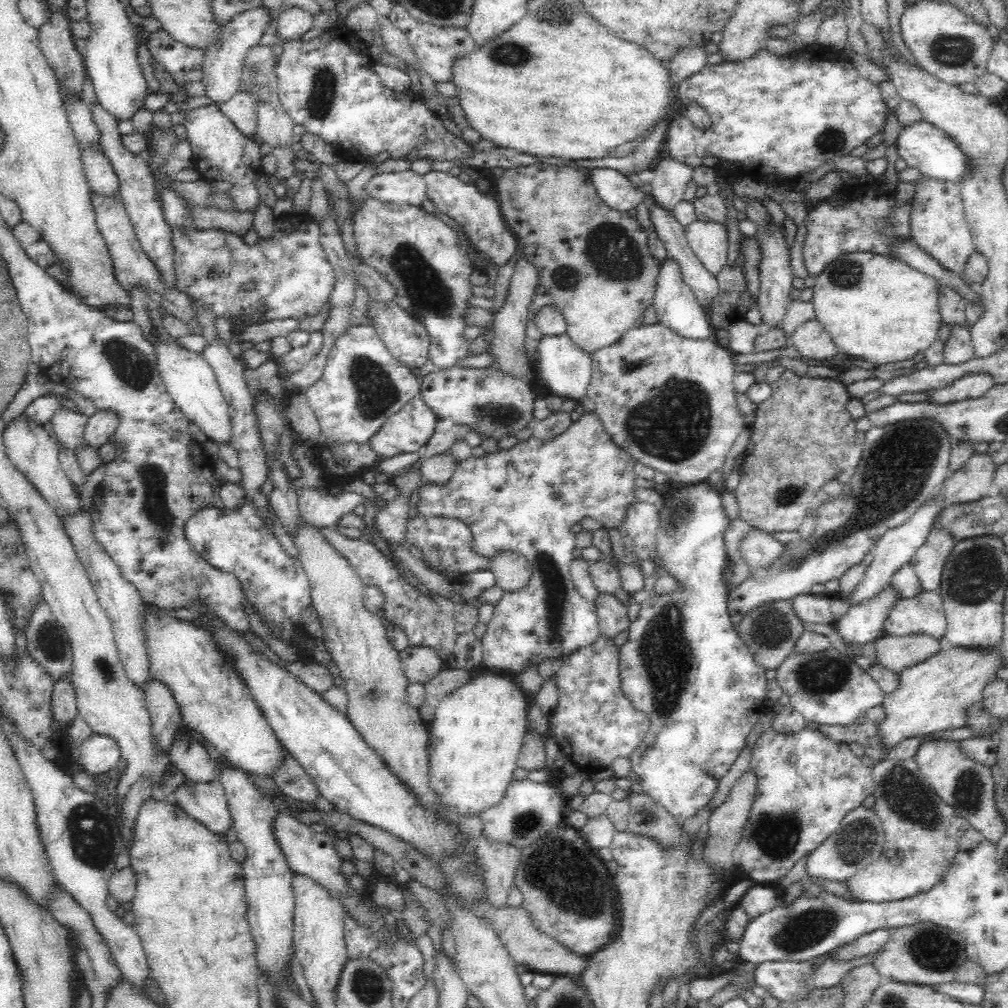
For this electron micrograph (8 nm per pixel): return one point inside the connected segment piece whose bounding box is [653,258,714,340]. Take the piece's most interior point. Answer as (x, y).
(676, 306)

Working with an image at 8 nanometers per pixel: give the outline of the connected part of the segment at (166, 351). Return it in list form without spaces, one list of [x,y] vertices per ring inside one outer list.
[[[170,337],[165,343],[158,343],[155,347],[155,357],[170,397],[178,408],[195,423],[206,435],[208,440],[220,443],[230,443],[231,422],[228,412],[228,403],[218,386],[216,375],[209,361],[202,357],[201,352],[194,352],[178,345],[176,337]]]

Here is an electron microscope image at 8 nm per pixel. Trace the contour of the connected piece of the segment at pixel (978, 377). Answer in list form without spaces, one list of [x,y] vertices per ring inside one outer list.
[[[967,374],[943,387],[928,389],[925,393],[926,396],[929,396],[928,403],[952,404],[966,399],[978,398],[994,385],[994,377],[991,374]]]

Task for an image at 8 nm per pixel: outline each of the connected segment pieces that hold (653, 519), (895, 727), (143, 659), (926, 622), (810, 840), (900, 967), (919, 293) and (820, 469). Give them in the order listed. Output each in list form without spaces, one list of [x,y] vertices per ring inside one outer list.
[[[634,501],[628,505],[626,520],[620,528],[621,535],[628,535],[634,541],[632,548],[640,560],[652,558],[656,563],[657,575],[665,574],[657,564],[657,534],[660,526],[658,504]]]
[[[953,646],[940,650],[925,661],[906,667],[897,673],[898,688],[885,693],[882,708],[885,718],[878,724],[878,738],[881,746],[893,757],[890,748],[902,740],[924,737],[944,730],[966,727],[965,710],[970,705],[983,706],[983,688],[996,677],[999,667],[1004,667],[998,648],[994,650],[974,650]]]
[[[82,510],[68,519],[60,517],[60,520],[65,528],[65,534],[76,549],[78,559],[82,561],[86,574],[90,577],[98,602],[111,620],[114,640],[125,673],[138,688],[144,690],[150,681],[150,673],[145,636],[141,629],[143,600],[138,590],[121,575],[119,566],[110,558],[107,551],[97,543],[92,533],[92,521],[88,512]]]
[[[924,590],[914,598],[894,602],[883,624],[884,634],[929,634],[940,639],[945,636],[946,628],[943,599],[936,591]]]
[[[771,727],[762,733],[759,739],[754,743],[751,748],[751,763],[749,764],[752,769],[754,769],[754,776],[756,776],[756,790],[753,803],[751,804],[751,809],[749,812],[749,817],[743,826],[741,840],[735,846],[740,852],[740,862],[737,866],[737,871],[745,874],[746,878],[756,881],[758,884],[770,884],[776,879],[786,876],[794,864],[810,854],[814,849],[817,849],[822,842],[826,840],[831,834],[834,834],[838,830],[841,820],[854,808],[862,806],[862,801],[870,794],[874,792],[874,781],[871,775],[871,766],[865,762],[864,758],[858,757],[852,754],[847,743],[840,743],[829,739],[826,735],[821,734],[817,729],[807,728],[800,730],[800,732],[790,733],[790,734],[779,734],[775,732]]]
[[[932,922],[890,928],[890,940],[872,960],[882,981],[934,985],[954,981],[954,970],[967,960],[966,944],[960,934]]]
[[[852,252],[830,262],[814,279],[811,301],[815,319],[830,333],[842,354],[886,364],[911,359],[938,339],[938,328],[943,321],[938,306],[940,284],[901,260],[872,252]]]
[[[786,369],[771,385],[770,398],[757,406],[756,418],[751,426],[749,446],[739,470],[737,488],[739,518],[750,527],[774,534],[798,532],[811,508],[816,508],[815,495],[823,485],[837,479],[841,471],[852,472],[858,466],[863,451],[865,435],[854,426],[854,419],[846,409],[850,397],[845,384],[835,378],[798,376]]]

